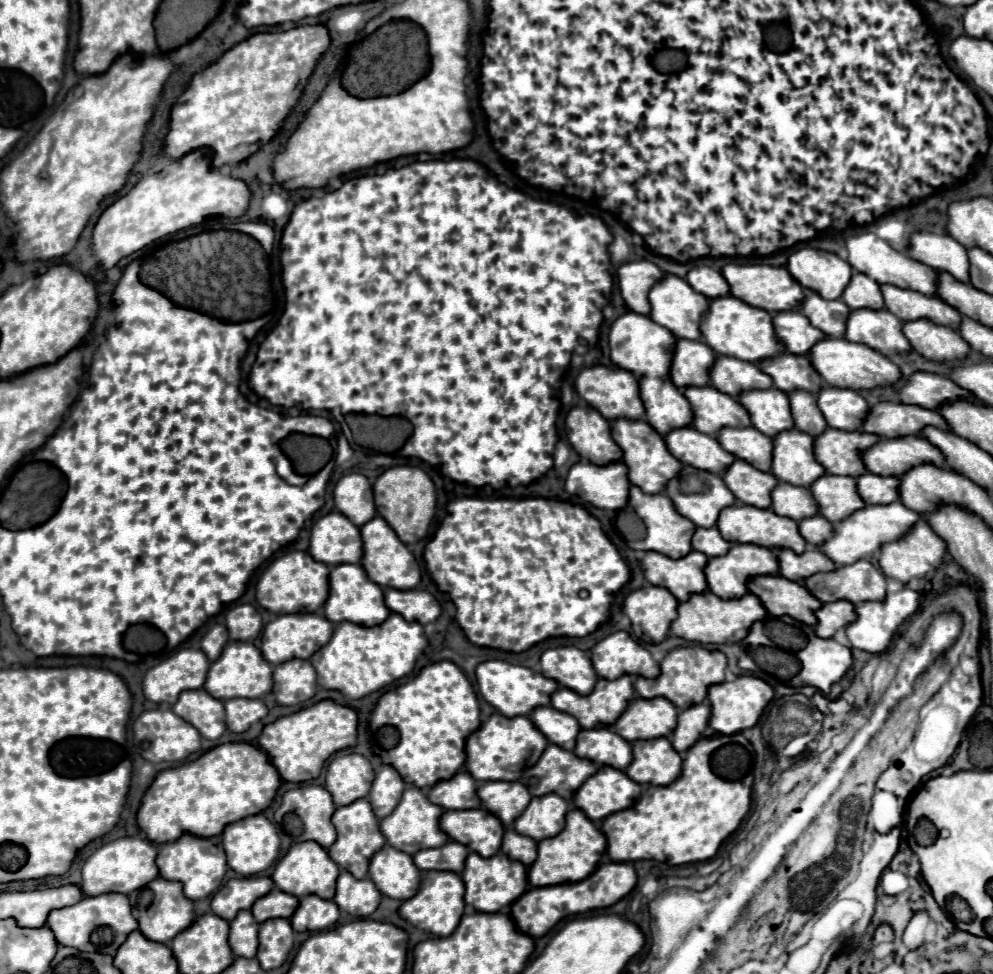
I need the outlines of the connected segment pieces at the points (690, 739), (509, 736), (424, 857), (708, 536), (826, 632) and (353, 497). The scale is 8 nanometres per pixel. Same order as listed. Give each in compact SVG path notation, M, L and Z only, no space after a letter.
M696 704L692 708L686 708L678 714L678 726L670 738L676 752L686 752L704 732L710 718L710 706L708 704Z
M494 712L476 732L466 740L466 770L478 782L488 780L518 780L522 770L536 764L548 740L538 732L528 716L506 718Z
M446 842L440 848L428 848L414 854L414 864L420 870L448 870L460 874L464 870L464 860L468 856L468 848L458 842Z
M712 526L712 528L696 528L692 536L692 548L712 558L712 556L722 556L724 552L728 552L730 544L720 536L718 528Z
M836 600L836 602L822 604L822 608L816 610L816 618L818 618L818 624L814 628L816 636L832 638L836 634L836 630L840 630L848 622L852 622L856 618L856 614L854 614L854 606L850 602Z
M346 474L334 486L336 508L356 526L366 524L376 516L372 486L362 474Z

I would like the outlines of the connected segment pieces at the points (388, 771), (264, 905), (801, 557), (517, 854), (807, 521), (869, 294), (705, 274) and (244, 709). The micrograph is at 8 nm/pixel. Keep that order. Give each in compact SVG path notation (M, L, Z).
M382 766L382 770L376 774L372 788L366 796L366 800L372 804L372 810L378 820L386 818L396 808L404 788L406 788L406 784L394 768Z
M272 888L272 892L268 892L266 896L262 896L260 900L256 900L256 904L252 906L252 916L256 918L256 922L264 922L270 918L290 918L292 912L298 906L298 898L292 894L286 894L278 888Z
M784 548L778 552L778 564L780 564L780 576L796 582L810 578L816 572L830 572L836 568L834 562L828 560L818 550L806 550L802 554L796 554Z
M508 828L502 838L502 852L510 860L520 860L524 866L530 866L536 860L536 840Z
M820 514L800 520L798 530L800 530L802 538L814 546L822 544L824 540L828 540L828 536L832 536L832 524L828 520L824 520L824 516L820 516Z
M860 272L852 274L848 286L842 292L842 300L852 310L858 310L858 308L872 308L872 310L884 308L884 300L882 300L882 294L880 294L880 284L874 282L872 278L868 278L866 274L860 274Z
M696 266L688 272L686 282L700 294L704 294L706 298L720 298L726 296L730 292L728 282L724 280L724 276L708 266Z
M232 698L224 702L226 706L226 726L232 732L244 732L250 724L262 720L268 714L268 708L262 700L248 700L248 698Z

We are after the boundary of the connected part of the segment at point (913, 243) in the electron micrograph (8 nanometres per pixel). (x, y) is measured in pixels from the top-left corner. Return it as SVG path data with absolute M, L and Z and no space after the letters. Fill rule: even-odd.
M912 232L906 254L934 270L944 270L952 274L960 282L968 282L966 248L948 234Z

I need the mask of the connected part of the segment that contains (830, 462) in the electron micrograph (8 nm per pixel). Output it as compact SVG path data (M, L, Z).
M826 428L814 438L814 456L828 474L844 474L858 478L866 472L860 454L876 442L878 438L874 434L866 434L862 430L848 432Z

